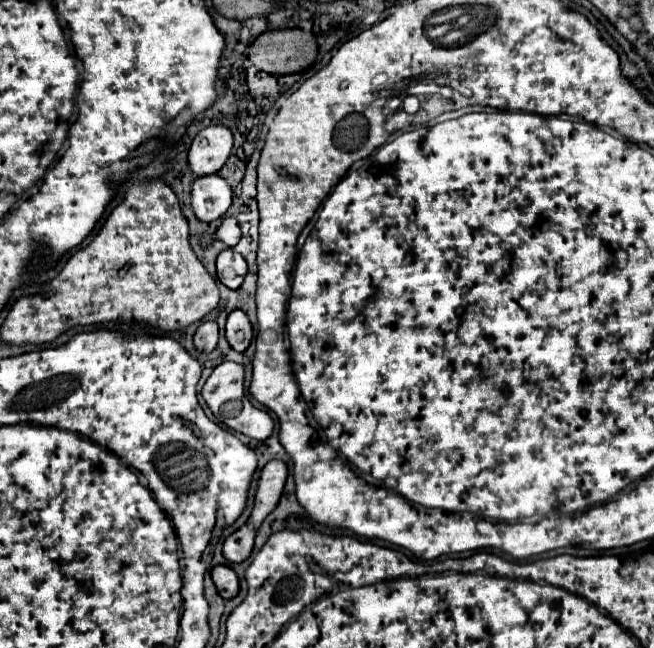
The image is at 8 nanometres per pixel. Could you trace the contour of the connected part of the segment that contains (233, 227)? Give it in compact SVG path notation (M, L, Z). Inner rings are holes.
M231 217L225 219L225 221L217 227L215 237L217 237L219 241L223 241L227 247L235 247L235 245L239 243L239 239L241 239L241 229L239 229L237 219L231 219Z

